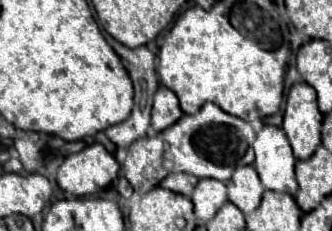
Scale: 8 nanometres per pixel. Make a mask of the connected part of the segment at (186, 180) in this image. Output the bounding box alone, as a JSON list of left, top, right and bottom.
[161,174,197,196]

